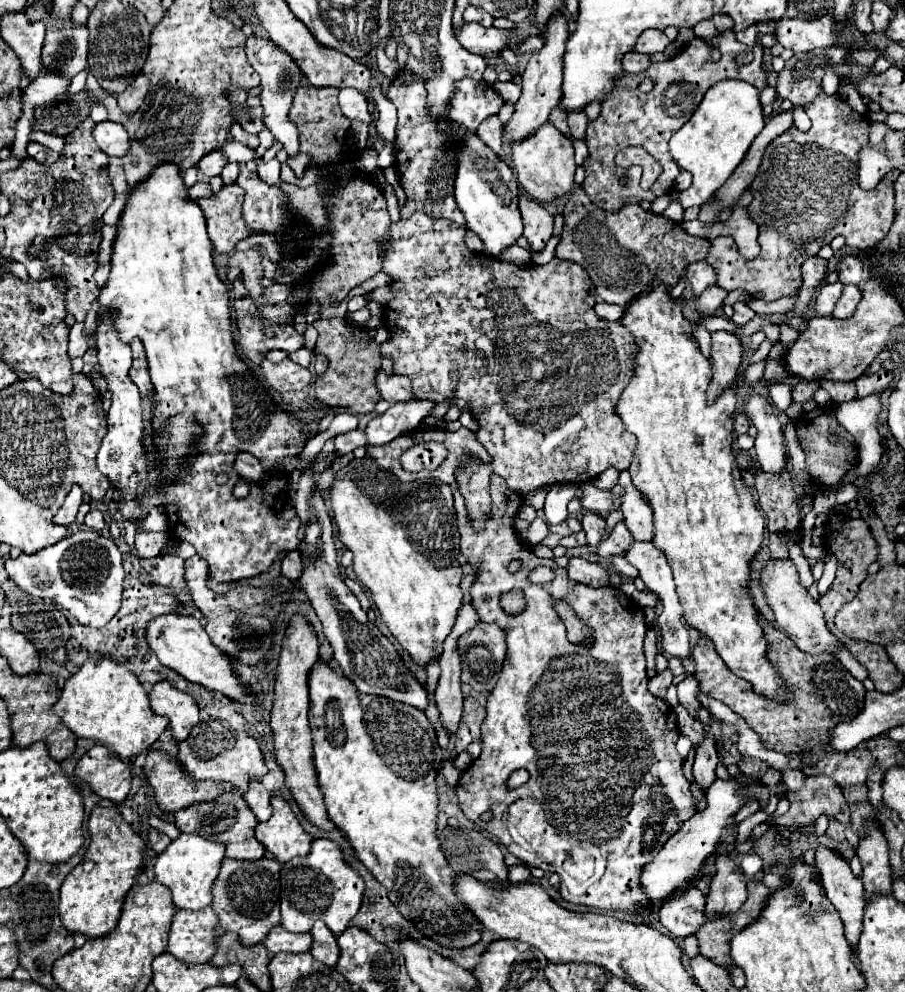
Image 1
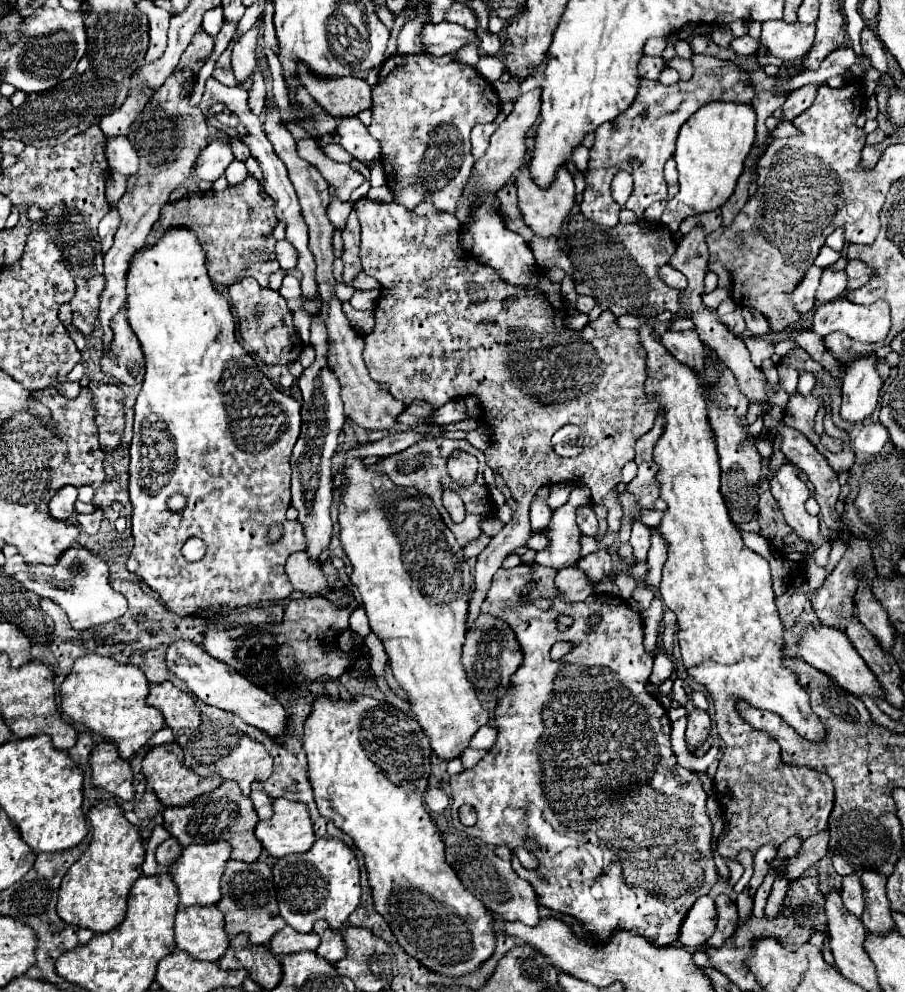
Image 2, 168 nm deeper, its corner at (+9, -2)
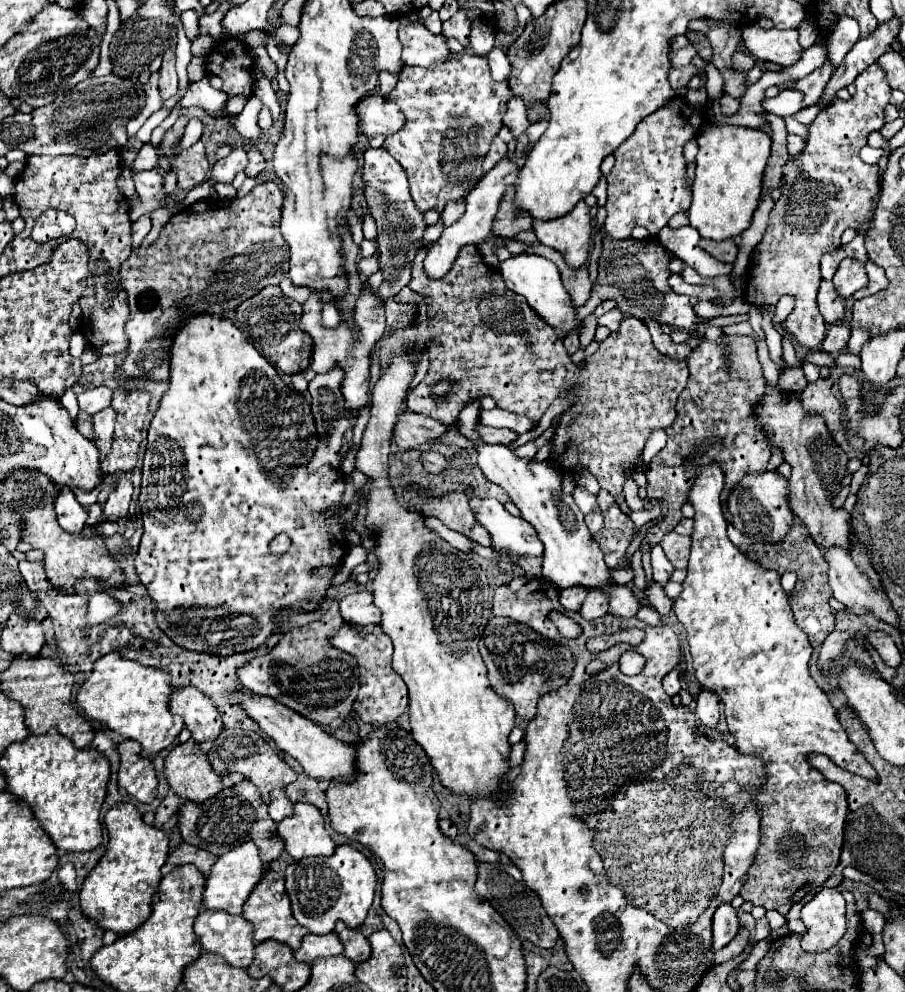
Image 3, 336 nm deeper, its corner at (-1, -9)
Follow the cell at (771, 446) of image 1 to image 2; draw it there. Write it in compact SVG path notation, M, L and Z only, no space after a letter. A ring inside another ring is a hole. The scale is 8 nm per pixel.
M786 463L782 467L782 471L778 471L774 479L770 479L770 491L772 491L774 499L778 501L782 513L786 517L786 523L798 533L800 539L814 545L812 555L816 559L816 565L826 567L832 543L828 537L824 537L820 533L818 517L812 517L804 507L804 503L810 497L810 491L808 491L806 483L802 483L798 479L796 465Z

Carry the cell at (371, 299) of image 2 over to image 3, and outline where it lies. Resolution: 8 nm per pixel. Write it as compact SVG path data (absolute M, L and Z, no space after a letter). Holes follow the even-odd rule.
M366 148L364 150L364 196L368 200L370 214L376 218L378 226L378 248L380 248L380 270L384 272L384 284L378 290L380 300L388 300L398 294L410 280L410 262L416 250L422 246L422 230L426 222L422 220L422 212L416 210L404 168L388 154L386 148Z

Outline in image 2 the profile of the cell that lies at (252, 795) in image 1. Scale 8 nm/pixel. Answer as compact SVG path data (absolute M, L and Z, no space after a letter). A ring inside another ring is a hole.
M254 783L252 785L252 795L250 799L254 801L254 807L256 807L256 813L260 819L270 819L272 817L272 799L264 793L264 785L262 783Z

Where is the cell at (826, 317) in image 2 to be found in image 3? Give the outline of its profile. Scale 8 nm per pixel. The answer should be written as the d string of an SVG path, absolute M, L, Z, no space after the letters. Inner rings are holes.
M844 320L840 322L834 322L828 332L826 332L826 338L822 342L822 350L824 352L830 352L830 354L836 354L836 352L842 352L848 344L848 338L850 338L850 328Z

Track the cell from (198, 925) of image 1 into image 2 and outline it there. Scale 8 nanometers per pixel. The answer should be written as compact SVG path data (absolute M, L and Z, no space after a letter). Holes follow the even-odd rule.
M216 905L182 907L176 913L176 947L202 961L218 961L228 949L224 915Z

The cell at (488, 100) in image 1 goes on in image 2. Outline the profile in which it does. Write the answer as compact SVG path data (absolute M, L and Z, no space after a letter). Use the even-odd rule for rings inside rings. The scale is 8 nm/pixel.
M420 53L420 55L392 55L384 61L384 65L380 67L380 73L378 73L378 83L374 85L372 89L372 125L368 127L370 135L374 139L380 141L382 145L382 167L384 167L384 175L386 175L386 181L390 183L392 191L394 191L394 203L400 203L404 205L406 209L414 209L418 207L420 203L424 201L430 201L434 203L438 209L442 211L448 211L448 213L454 213L456 209L456 203L458 203L458 197L462 195L462 189L472 173L472 167L474 167L474 157L470 153L470 131L476 123L492 123L496 119L496 115L500 113L500 99L496 95L496 89L490 81L486 81L474 67L468 67L468 65L462 65L454 59L454 55L446 55L446 57L430 57L428 53Z

